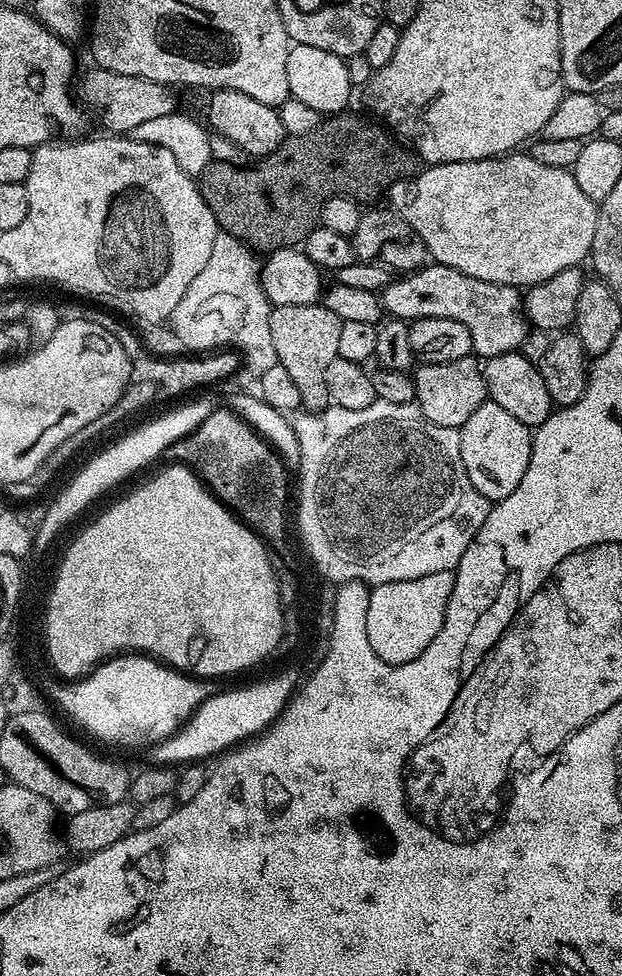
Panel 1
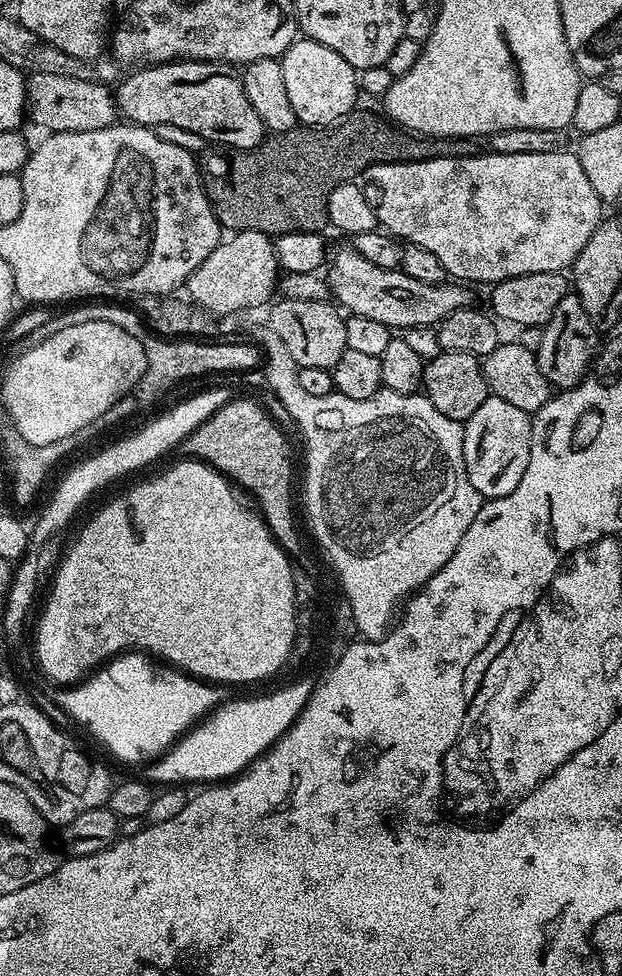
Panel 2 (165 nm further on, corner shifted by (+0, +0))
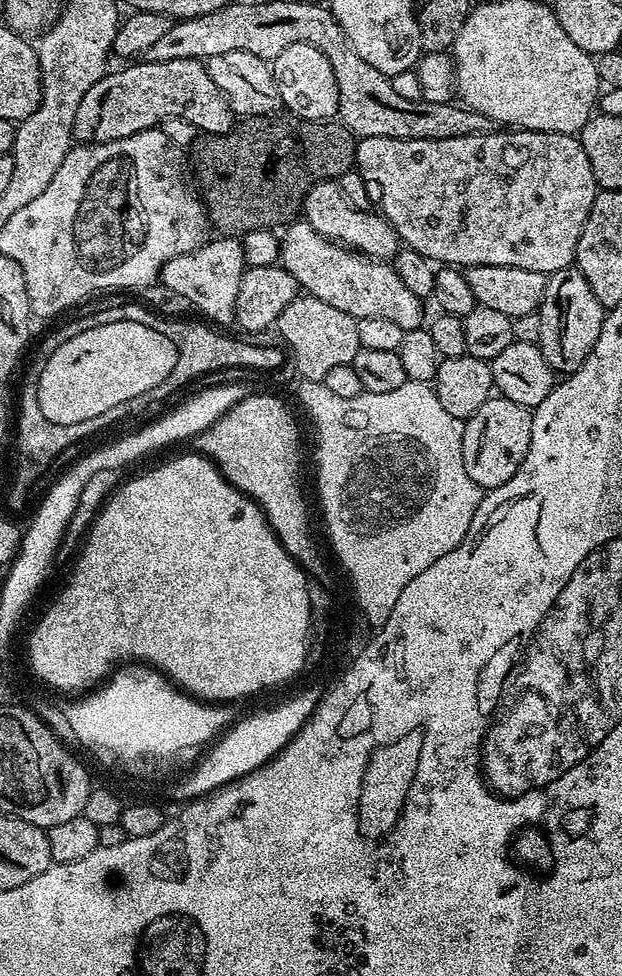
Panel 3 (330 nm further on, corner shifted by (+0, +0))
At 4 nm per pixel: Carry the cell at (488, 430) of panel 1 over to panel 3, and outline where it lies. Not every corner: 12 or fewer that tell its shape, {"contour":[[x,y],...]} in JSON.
{"contour":[[494,394],[464,421],[462,462],[481,490],[514,478],[533,409]]}

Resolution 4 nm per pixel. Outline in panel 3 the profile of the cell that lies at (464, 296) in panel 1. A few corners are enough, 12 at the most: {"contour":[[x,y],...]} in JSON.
{"contour":[[305,225],[279,263],[307,295],[357,320],[425,323],[391,263]]}

